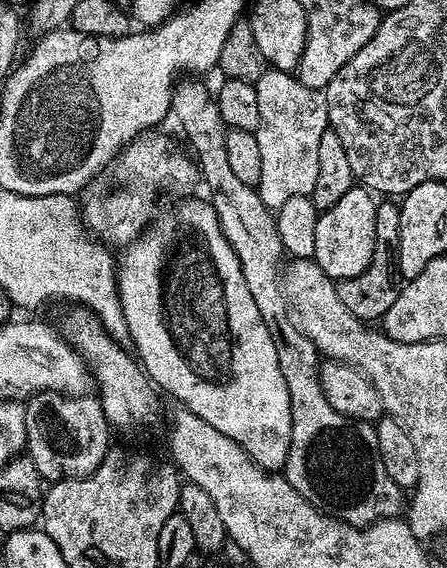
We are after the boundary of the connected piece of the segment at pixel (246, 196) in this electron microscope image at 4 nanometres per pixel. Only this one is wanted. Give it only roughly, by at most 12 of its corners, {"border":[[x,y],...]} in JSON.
{"border":[[199,79],[171,94],[289,390],[287,482],[366,527],[404,512],[374,424],[333,411],[281,280],[272,210]]}

